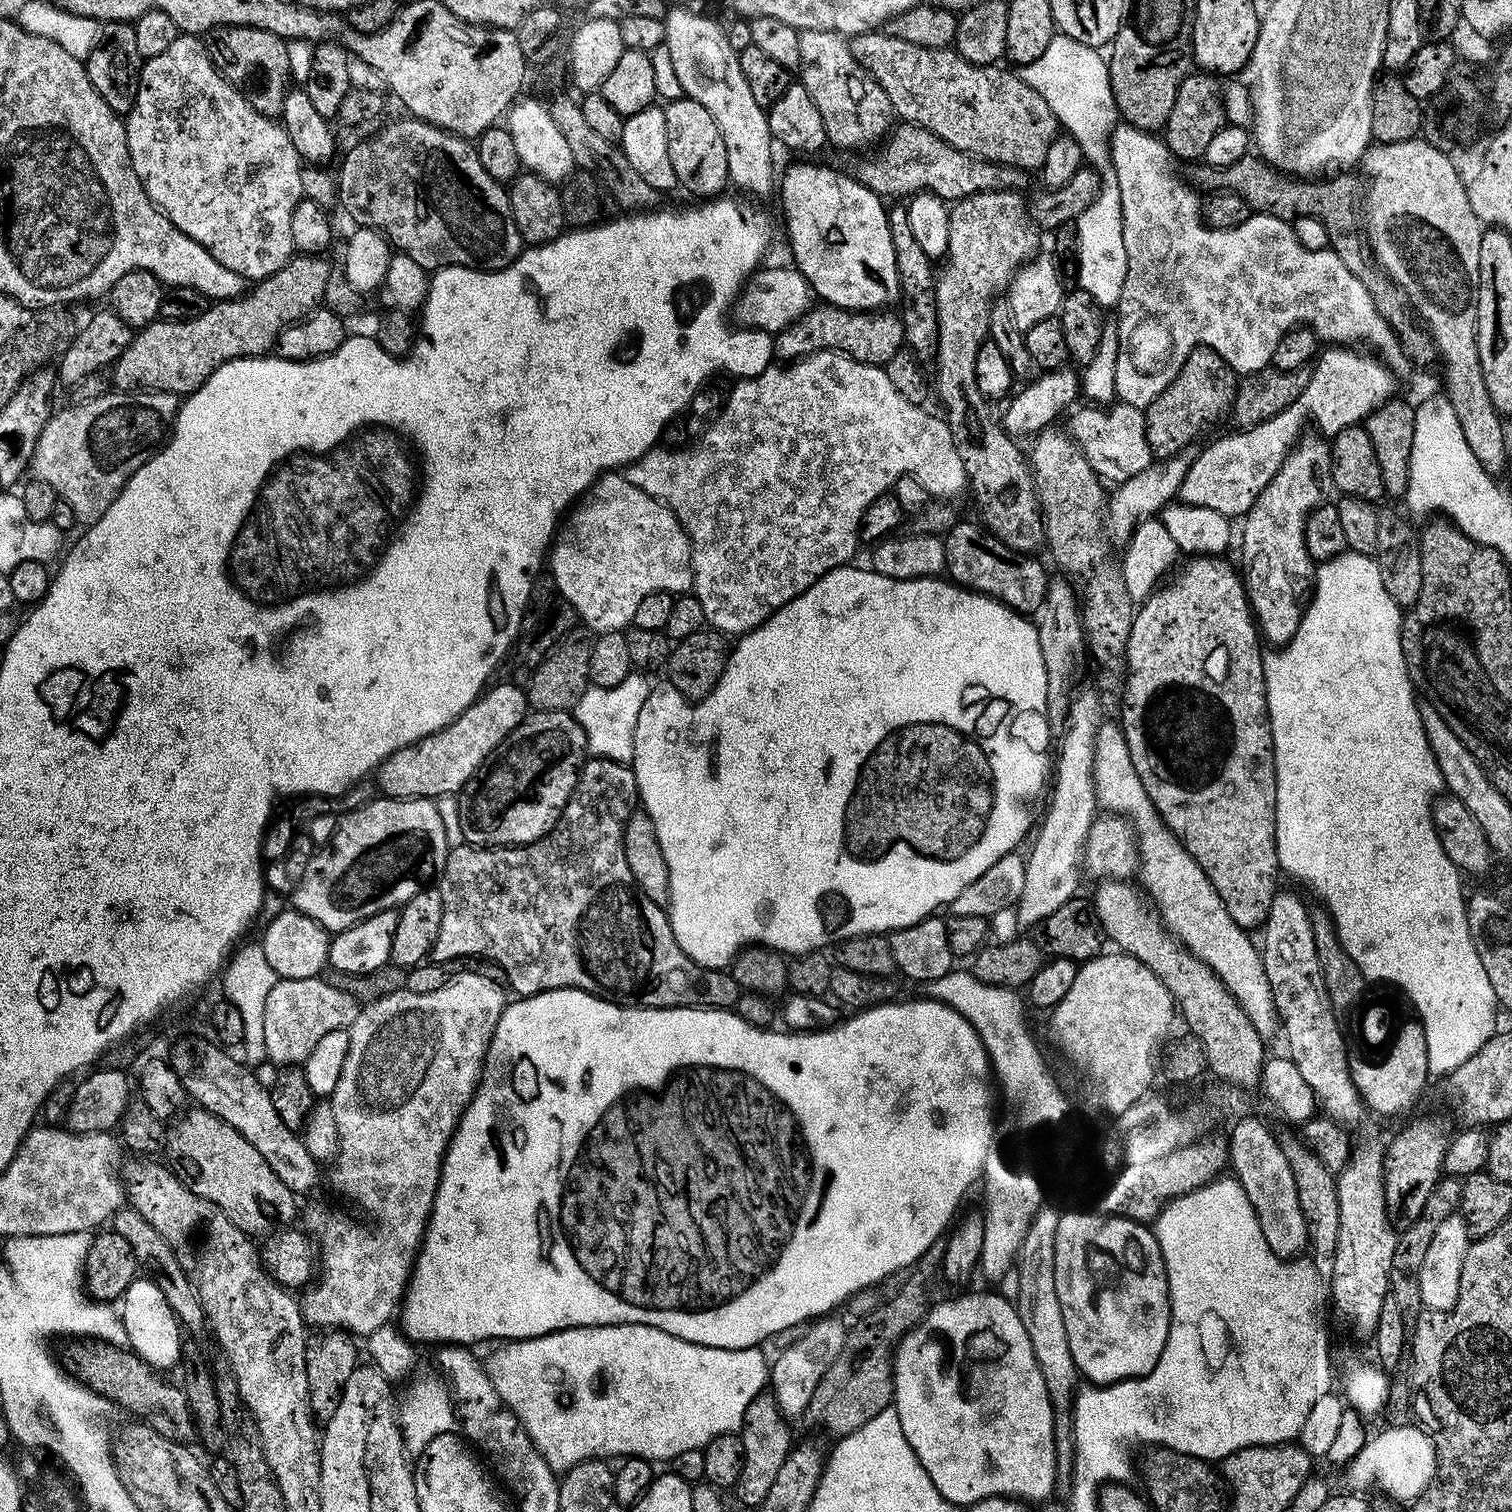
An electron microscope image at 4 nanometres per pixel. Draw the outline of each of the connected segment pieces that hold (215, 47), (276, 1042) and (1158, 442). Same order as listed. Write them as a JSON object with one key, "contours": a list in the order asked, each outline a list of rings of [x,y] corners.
{"contours":[[[[220,26],[207,37],[208,55],[214,66],[264,116],[279,117],[286,94],[290,91],[290,58],[281,36],[261,28]]],[[[323,977],[279,979],[266,998],[264,1044],[267,1059],[278,1066],[298,1066],[307,1058],[319,1039],[331,1030],[346,1030],[360,1013],[361,1005],[352,995],[330,986]]],[[[1198,346],[1186,358],[1182,370],[1170,386],[1144,412],[1146,442],[1153,457],[1171,458],[1185,451],[1184,447],[1207,424],[1220,420],[1232,411],[1238,383],[1237,373],[1212,348]]]]}

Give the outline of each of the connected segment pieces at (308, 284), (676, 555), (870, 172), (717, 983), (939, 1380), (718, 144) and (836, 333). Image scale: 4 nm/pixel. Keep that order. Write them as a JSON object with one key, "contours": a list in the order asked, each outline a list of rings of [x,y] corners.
{"contours":[[[[296,254],[293,255],[291,260],[288,260],[279,270],[268,276],[264,280],[257,281],[243,296],[236,297],[230,300],[222,300],[213,303],[206,307],[206,309],[194,318],[188,320],[165,320],[163,318],[157,319],[156,323],[149,324],[146,328],[141,328],[135,333],[130,342],[130,346],[126,346],[120,351],[119,358],[116,359],[114,365],[114,384],[117,389],[120,390],[151,390],[153,392],[175,392],[177,394],[191,394],[200,387],[201,384],[208,379],[208,375],[211,374],[215,369],[220,368],[220,365],[225,360],[237,360],[244,356],[260,356],[265,355],[274,344],[274,339],[277,333],[281,331],[286,325],[292,323],[295,320],[307,315],[312,309],[321,303],[324,299],[326,282],[329,280],[329,270],[332,267],[331,263],[326,262],[318,254]]],[[[619,471],[606,472],[597,478],[567,516],[555,533],[546,564],[552,567],[552,580],[564,599],[561,601],[573,608],[579,623],[593,628],[593,633],[618,632],[628,628],[632,624],[634,610],[638,610],[646,594],[684,594],[691,589],[692,551],[686,530],[663,502],[631,484]]],[[[907,122],[897,123],[889,131],[880,147],[882,148],[874,158],[860,158],[854,161],[851,166],[848,166],[848,172],[860,184],[866,185],[868,189],[878,196],[890,200],[906,198],[918,191],[925,190],[934,193],[945,202],[955,202],[974,193],[991,192],[998,189],[1024,190],[1030,180],[1029,176],[1031,176],[1025,169],[995,164],[992,161],[971,156],[950,146],[949,143],[946,143],[942,138],[938,138],[932,131]]],[[[599,758],[585,759],[584,767],[580,769],[580,781],[576,784],[576,792],[566,802],[560,815],[560,821],[533,844],[505,846],[503,848],[485,848],[473,846],[467,842],[449,851],[444,868],[438,877],[438,887],[442,894],[442,926],[438,930],[438,938],[434,942],[430,956],[433,961],[456,960],[459,956],[484,956],[485,961],[500,965],[504,975],[510,981],[517,997],[537,996],[539,992],[549,992],[558,985],[562,988],[577,988],[598,996],[601,1000],[610,1000],[621,1006],[638,1008],[718,1008],[732,1010],[736,1000],[742,995],[731,971],[703,968],[696,964],[678,946],[672,933],[672,923],[668,921],[667,911],[661,905],[650,902],[646,894],[634,882],[634,874],[630,874],[630,866],[626,863],[624,853],[624,824],[631,818],[638,804],[636,791],[636,776],[627,764],[619,764],[613,760]]],[[[972,1292],[969,1296],[960,1296],[951,1304],[944,1300],[941,1304],[933,1303],[920,1323],[905,1332],[904,1337],[894,1349],[892,1362],[892,1385],[894,1391],[894,1407],[902,1422],[902,1432],[906,1434],[906,1442],[914,1450],[918,1462],[930,1474],[930,1480],[944,1498],[957,1506],[971,1506],[991,1496],[1011,1496],[1025,1502],[1044,1500],[1055,1493],[1055,1426],[1051,1398],[1048,1397],[1046,1382],[1043,1381],[1042,1370],[1035,1358],[1031,1346],[1030,1334],[1023,1325],[1017,1305],[1004,1296],[995,1296],[992,1292]]],[[[687,98],[679,100],[669,100],[663,105],[664,113],[666,114],[666,142],[670,146],[670,162],[674,165],[674,174],[676,175],[677,185],[682,189],[685,188],[688,192],[693,192],[694,195],[700,196],[696,198],[716,198],[721,195],[720,192],[724,187],[729,187],[728,167],[726,166],[726,142],[722,142],[722,133],[718,131],[718,125],[714,123],[714,118],[706,110],[706,106],[702,106],[702,102],[694,102]]],[[[817,303],[803,312],[794,323],[774,336],[774,356],[777,361],[791,362],[812,352],[841,352],[858,362],[884,363],[901,351],[906,344],[906,325],[892,310],[850,312],[833,304]]]]}

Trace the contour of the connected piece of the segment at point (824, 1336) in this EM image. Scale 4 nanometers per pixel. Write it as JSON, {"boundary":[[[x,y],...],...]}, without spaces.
{"boundary":[[[836,1314],[813,1319],[804,1330],[804,1337],[797,1344],[790,1345],[781,1354],[780,1360],[773,1359],[770,1364],[770,1386],[771,1389],[774,1388],[772,1390],[780,1411],[788,1418],[809,1411],[812,1399],[819,1389],[820,1380],[844,1351],[846,1324],[844,1328],[843,1322],[836,1317]]]}

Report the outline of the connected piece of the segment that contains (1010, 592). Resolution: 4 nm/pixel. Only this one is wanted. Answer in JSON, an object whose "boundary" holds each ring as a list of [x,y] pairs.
{"boundary":[[[957,522],[943,535],[942,539],[944,567],[952,583],[959,584],[961,588],[967,588],[973,592],[981,592],[982,595],[989,596],[991,600],[999,600],[1007,608],[1012,608],[1021,614],[1036,614],[1043,609],[1044,602],[1048,599],[1050,575],[1048,576],[1047,570],[1044,569],[1043,562],[1035,560],[1037,558],[1035,555],[1011,549],[980,522],[975,522],[975,524]]]}

